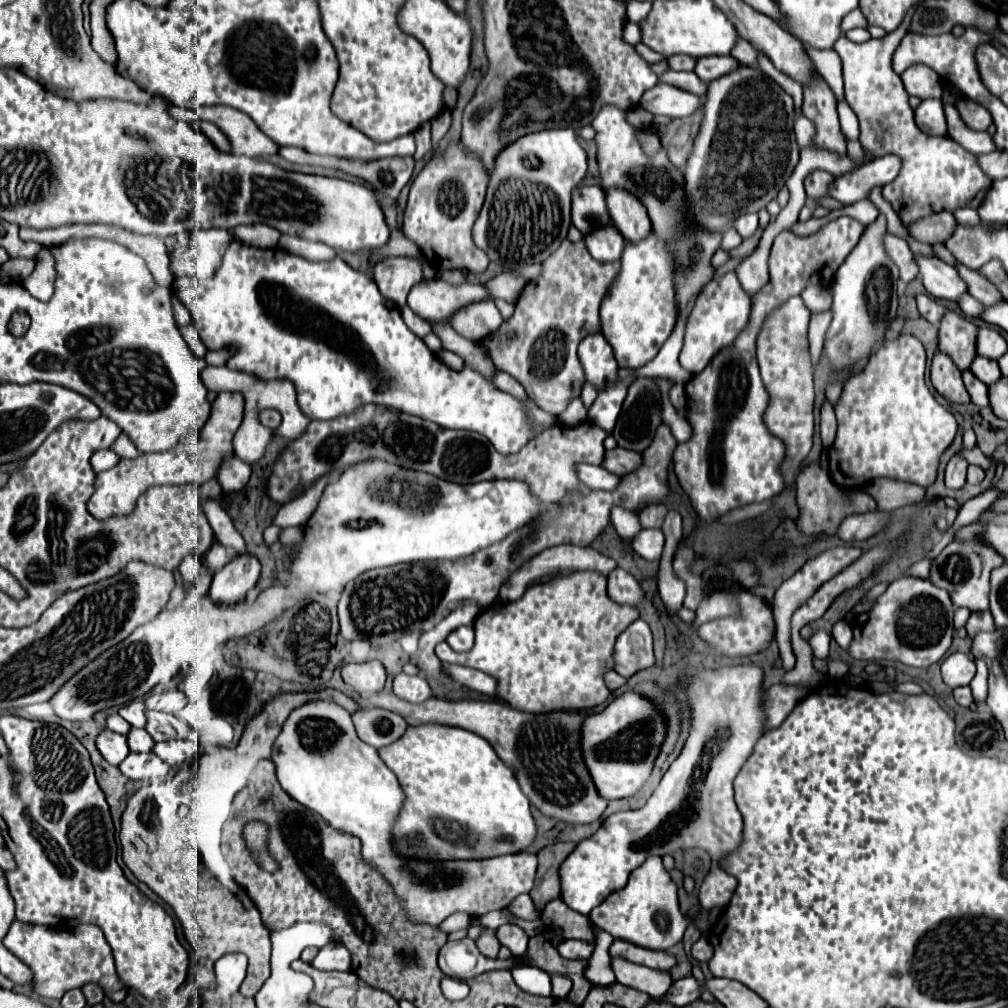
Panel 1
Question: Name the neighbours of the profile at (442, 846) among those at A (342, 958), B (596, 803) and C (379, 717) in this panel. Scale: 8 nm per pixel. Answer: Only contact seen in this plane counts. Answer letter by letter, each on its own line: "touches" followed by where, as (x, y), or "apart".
A: apart
B: touches (491, 747)
C: touches (395, 740)

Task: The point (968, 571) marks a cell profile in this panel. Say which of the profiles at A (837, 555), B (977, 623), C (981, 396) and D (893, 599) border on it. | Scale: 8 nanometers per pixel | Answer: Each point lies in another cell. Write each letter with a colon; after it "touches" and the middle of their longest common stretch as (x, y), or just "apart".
A: apart
B: touches (979, 611)
C: apart
D: touches (944, 590)

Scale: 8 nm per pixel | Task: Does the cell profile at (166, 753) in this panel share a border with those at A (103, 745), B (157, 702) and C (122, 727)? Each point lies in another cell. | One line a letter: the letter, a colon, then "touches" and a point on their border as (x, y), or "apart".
A: apart
B: apart
C: apart

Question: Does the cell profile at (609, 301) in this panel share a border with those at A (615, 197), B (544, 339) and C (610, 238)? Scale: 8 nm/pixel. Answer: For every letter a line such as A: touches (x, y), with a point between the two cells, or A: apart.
A: touches (640, 239)
B: touches (605, 294)
C: touches (623, 250)

